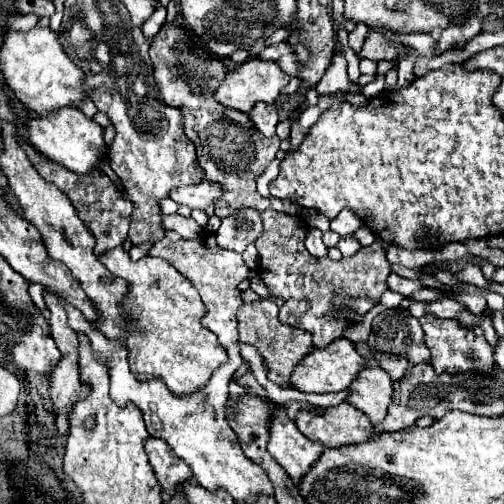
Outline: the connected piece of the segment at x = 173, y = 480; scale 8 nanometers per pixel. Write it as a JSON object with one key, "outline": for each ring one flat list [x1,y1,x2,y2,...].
{"outline":[[149,436,145,440,145,450,159,482,167,492,175,492,179,482,185,482,193,476,191,468,179,456,175,456,173,448,165,440]]}

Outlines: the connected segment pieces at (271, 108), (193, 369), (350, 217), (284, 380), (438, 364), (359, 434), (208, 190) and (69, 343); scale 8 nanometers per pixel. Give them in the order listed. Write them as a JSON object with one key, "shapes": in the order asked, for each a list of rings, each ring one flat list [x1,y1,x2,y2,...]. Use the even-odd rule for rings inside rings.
{"shapes":[[[265,102,255,104,255,108,251,110,249,118,255,124,255,128,259,128,267,138,271,138,275,134,275,126,279,122,275,104,265,104]],[[113,248,99,256,99,260,111,276,127,280,131,288,125,306,129,308,129,318,135,322,135,332,127,340,129,368,135,378,161,378,173,394,189,396,201,392,211,380,213,370,225,364,229,356,217,336,201,324,205,304,195,286,163,258,145,256,139,262,131,262,123,248],[139,330,145,330,143,338,137,334]],[[343,210,343,212,339,212,339,216,335,220,331,220,331,230,341,236,347,236,361,226,363,226,363,222,351,210]],[[255,300,255,302,243,304,243,308,239,308,237,320,239,320,239,340,253,344,259,350,259,354,265,358,269,366,269,380,273,380,283,388,291,388,293,386,291,374,295,366,299,366,299,362,315,348,311,334,301,328,291,328,281,324,279,306,271,300]],[[425,314,421,320,423,332,425,332,425,344,431,350,431,364,435,372,491,372,495,368,495,358,493,358,493,348,485,340,485,336,475,336,469,328,461,326,457,320,441,320,433,314]],[[347,402,323,408,317,414,301,408,295,424,303,434,307,434,309,440,319,440,329,448,361,444,373,438,373,424,367,414]],[[199,182,199,184,195,184,195,186,173,188,169,198,175,200,177,204,185,204,185,206,189,206,189,208,207,210,207,208,213,206,221,196,223,196,221,184,215,184,215,182]],[[45,290,43,296,45,296,45,304,47,304,49,312,51,312,51,318,49,318,51,338,55,340,55,344,57,344,57,348,61,352,61,362,57,364,55,372,49,378,49,384,51,384,51,390,49,392,51,392,51,400,53,400,53,410,55,410,55,414,61,414,65,410,71,410,77,400,81,400,83,396,87,396,89,394,89,388,79,378,79,340,77,340,75,332,67,324,67,312,59,304,59,298,55,294,51,294,51,292]]]}

